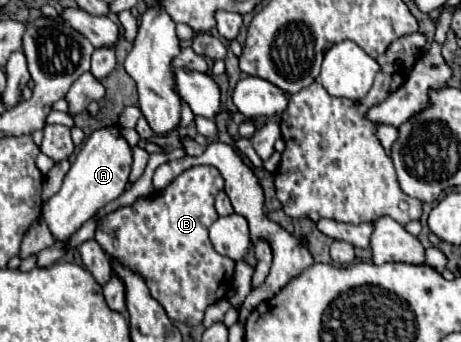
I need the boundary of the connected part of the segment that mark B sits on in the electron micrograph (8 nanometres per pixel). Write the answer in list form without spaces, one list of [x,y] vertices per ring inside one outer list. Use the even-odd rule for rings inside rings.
[[[193,166],[183,172],[163,194],[155,198],[139,198],[131,206],[123,206],[107,214],[97,228],[95,240],[111,256],[111,260],[123,264],[125,268],[143,276],[149,294],[165,308],[171,320],[199,326],[207,306],[225,298],[227,290],[233,286],[233,268],[235,262],[217,254],[209,242],[209,226],[219,218],[215,212],[215,196],[223,190],[223,176],[215,166]]]

